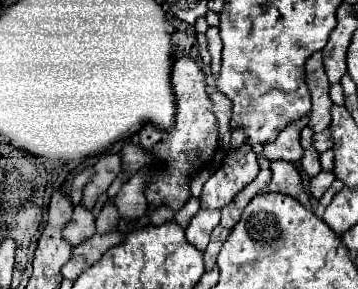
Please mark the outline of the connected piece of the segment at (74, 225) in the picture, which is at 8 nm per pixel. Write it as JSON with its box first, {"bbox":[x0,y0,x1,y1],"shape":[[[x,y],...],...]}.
{"bbox":[63,204,95,246],"shape":[[[77,204],[73,218],[65,226],[63,234],[71,242],[71,246],[77,246],[77,242],[83,242],[85,238],[89,238],[89,234],[95,234],[95,218],[91,210],[87,210],[83,204]]]}

